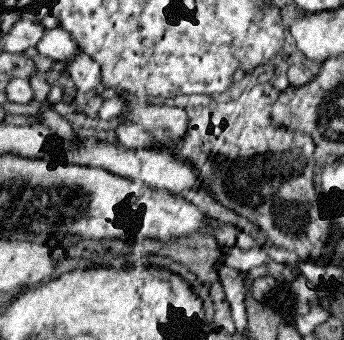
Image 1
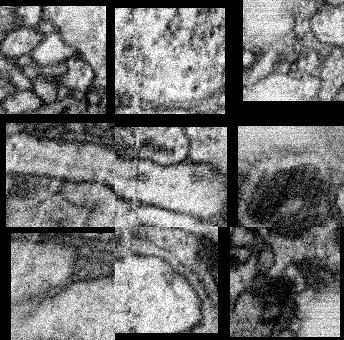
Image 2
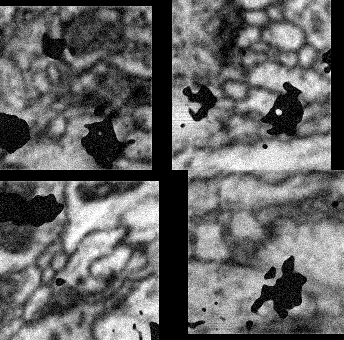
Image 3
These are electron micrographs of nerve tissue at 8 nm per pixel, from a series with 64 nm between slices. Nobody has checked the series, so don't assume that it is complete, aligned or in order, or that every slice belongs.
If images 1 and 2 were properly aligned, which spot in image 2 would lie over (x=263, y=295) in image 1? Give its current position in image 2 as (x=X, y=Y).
(x=258, y=292)

